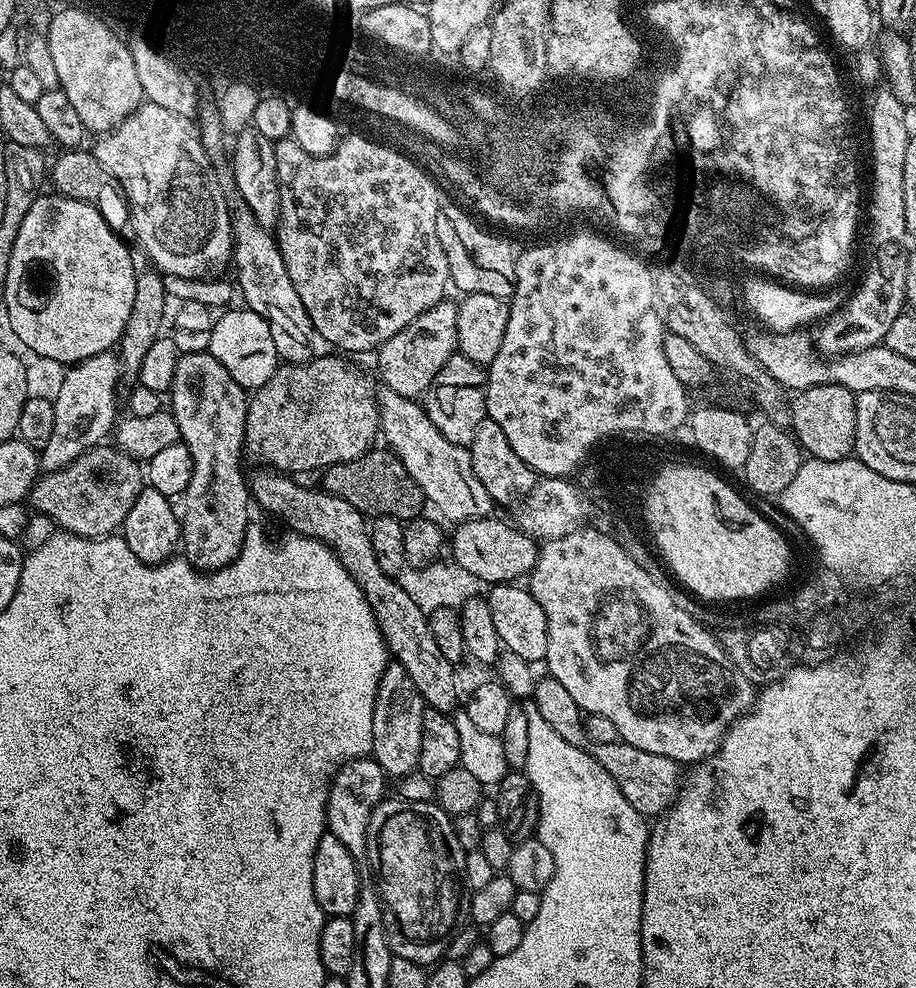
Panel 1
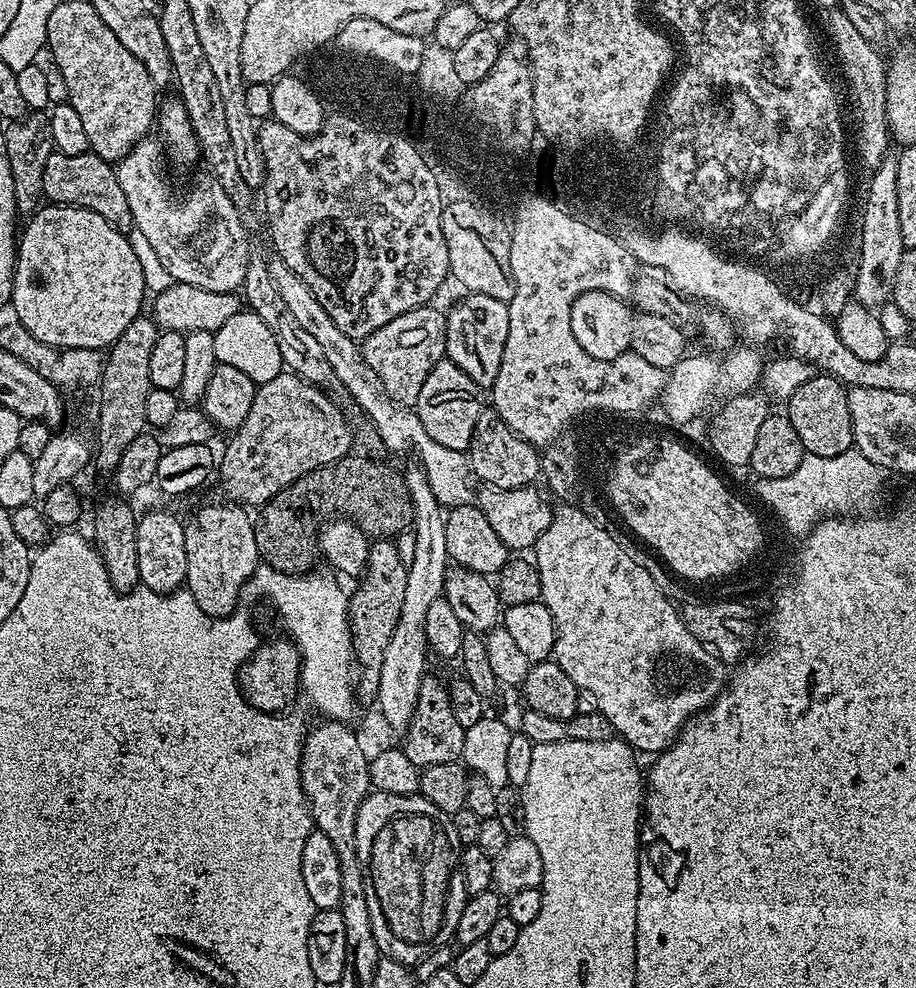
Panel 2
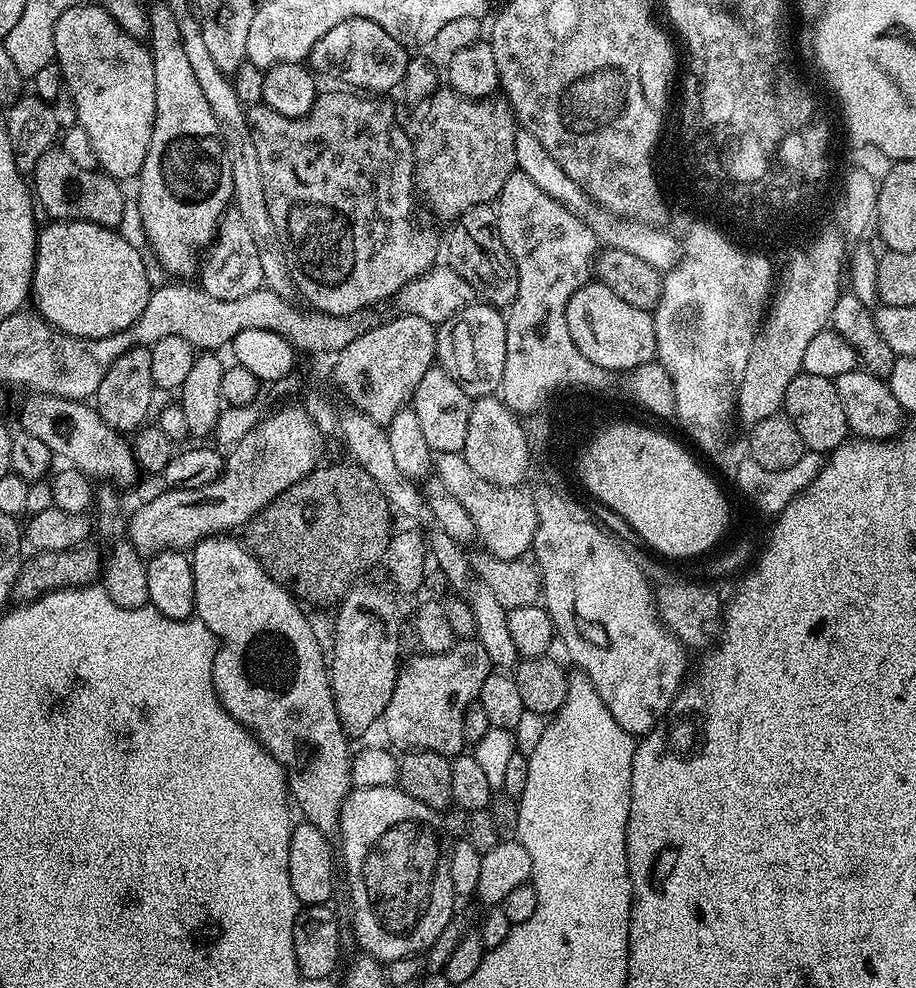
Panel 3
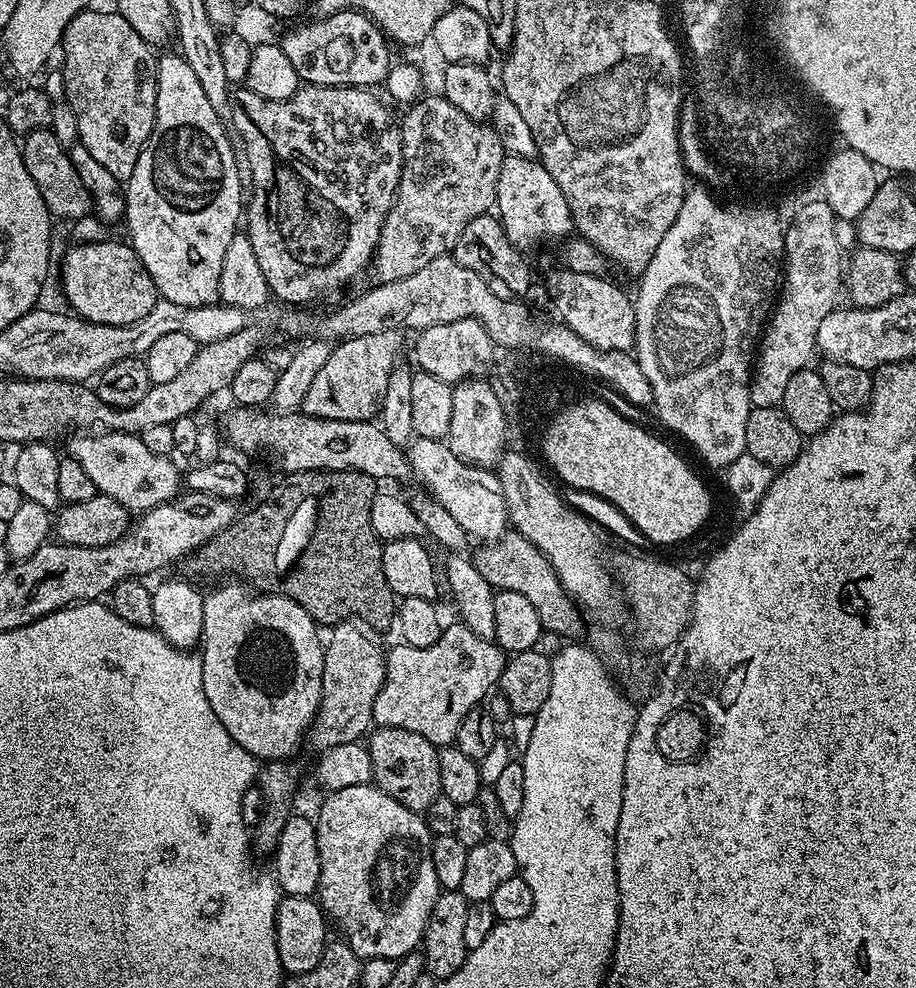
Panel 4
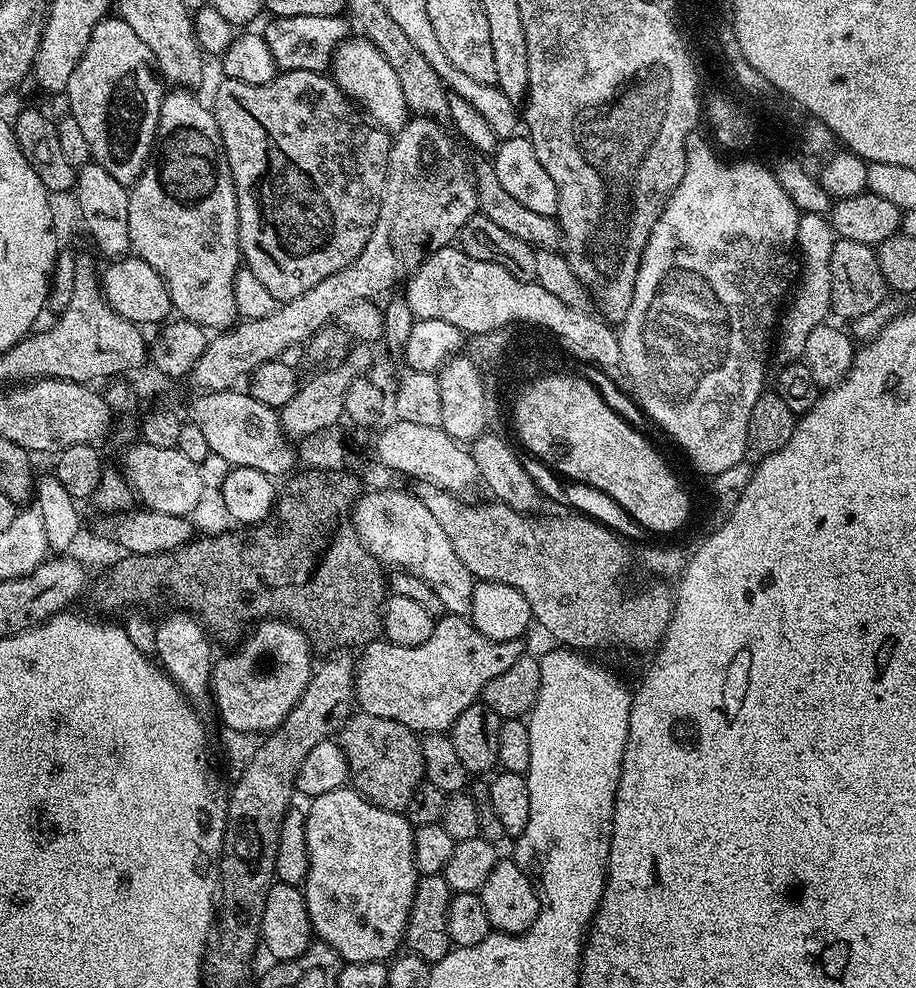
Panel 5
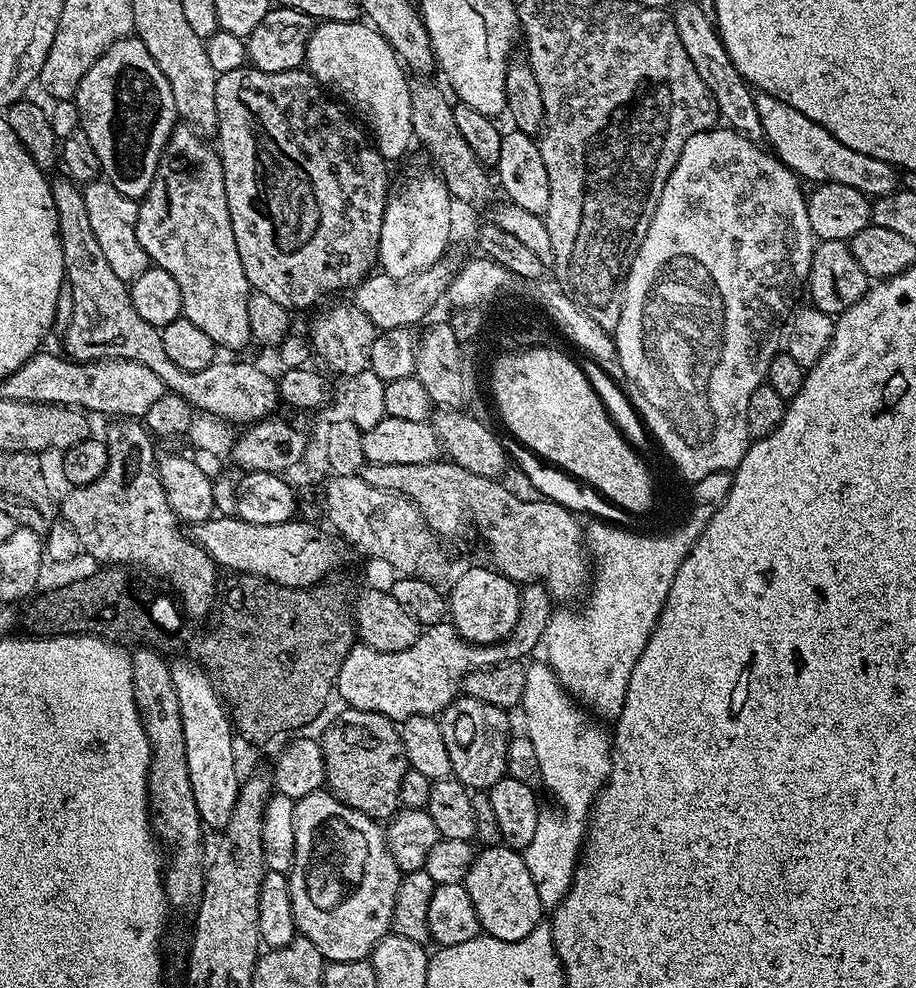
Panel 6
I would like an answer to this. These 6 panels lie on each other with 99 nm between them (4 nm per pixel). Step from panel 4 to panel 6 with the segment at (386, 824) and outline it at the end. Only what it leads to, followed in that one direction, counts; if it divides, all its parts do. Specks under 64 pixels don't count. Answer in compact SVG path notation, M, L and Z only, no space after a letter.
M321 790L314 794L306 794L306 798L296 801L294 810L294 862L291 872L287 873L288 885L290 886L290 902L294 910L294 922L299 935L306 937L324 955L325 961L341 964L342 962L354 962L355 960L369 959L374 946L382 937L392 932L392 919L394 918L394 902L398 898L398 886L402 873L394 862L394 858L388 849L386 832L377 821L372 820L366 814L346 806L336 796L327 790Z

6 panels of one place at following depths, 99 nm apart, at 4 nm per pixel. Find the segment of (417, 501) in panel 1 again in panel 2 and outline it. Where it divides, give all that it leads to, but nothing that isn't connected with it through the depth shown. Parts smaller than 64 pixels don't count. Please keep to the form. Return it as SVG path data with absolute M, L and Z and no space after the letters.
M349 454L342 460L332 464L324 464L315 468L310 474L298 478L290 486L286 486L279 494L259 509L260 517L254 520L256 541L260 551L260 559L267 567L277 568L279 572L295 572L307 569L314 556L314 537L322 522L333 518L347 518L354 521L370 538L394 538L400 532L407 532L412 525L412 506L410 494L407 492L404 472L395 472L388 464L380 460L371 460L368 456Z

